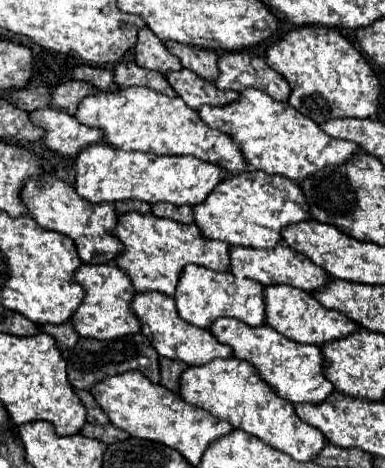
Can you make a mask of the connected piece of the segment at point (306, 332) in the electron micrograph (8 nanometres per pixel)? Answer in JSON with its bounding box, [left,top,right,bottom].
[265,286,361,346]

